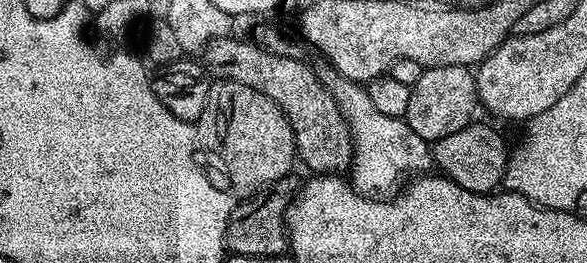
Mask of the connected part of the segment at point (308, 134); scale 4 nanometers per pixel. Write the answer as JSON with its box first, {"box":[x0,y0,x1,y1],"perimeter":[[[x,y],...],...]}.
{"box":[204,37,354,175],"perimeter":[[[241,37],[218,38],[211,42],[204,51],[204,62],[209,73],[215,79],[236,80],[264,92],[272,104],[279,106],[294,133],[294,149],[297,157],[314,170],[315,175],[337,175],[351,165],[354,157],[354,144],[350,141],[350,129],[331,96],[330,89],[321,77],[314,75],[314,70],[298,58],[289,58],[286,52],[265,50],[257,41],[241,42]]]}

